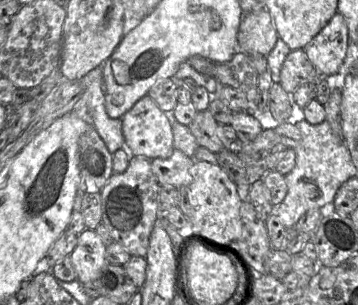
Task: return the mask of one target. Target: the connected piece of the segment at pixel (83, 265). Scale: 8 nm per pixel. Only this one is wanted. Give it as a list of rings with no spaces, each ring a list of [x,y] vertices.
[[[86,228],[78,235],[77,245],[70,254],[76,279],[85,285],[95,280],[107,263],[105,245],[95,230]]]

